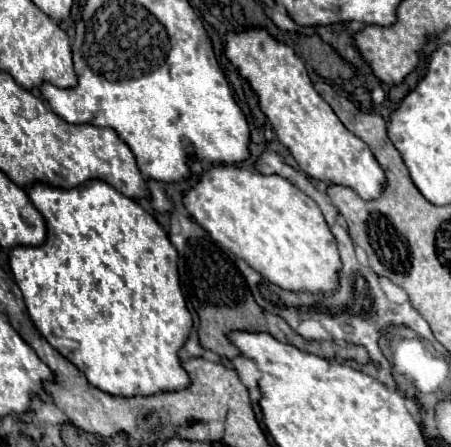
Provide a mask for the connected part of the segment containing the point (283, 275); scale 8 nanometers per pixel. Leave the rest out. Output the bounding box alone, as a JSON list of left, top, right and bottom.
[184,165,342,295]

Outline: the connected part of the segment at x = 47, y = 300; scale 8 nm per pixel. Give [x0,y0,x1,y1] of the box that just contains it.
[10,179,192,397]

